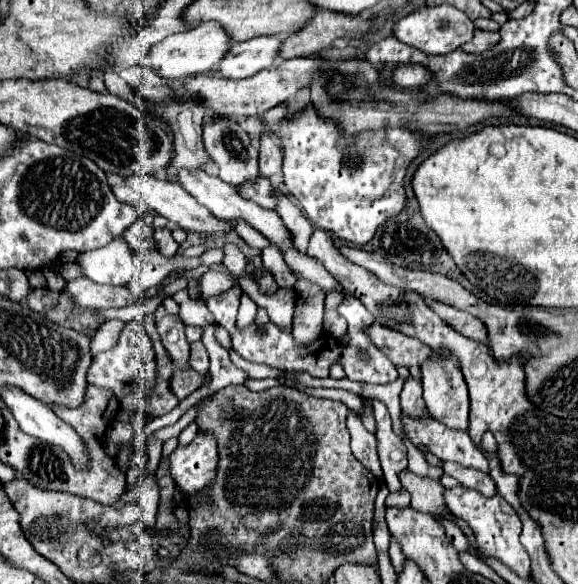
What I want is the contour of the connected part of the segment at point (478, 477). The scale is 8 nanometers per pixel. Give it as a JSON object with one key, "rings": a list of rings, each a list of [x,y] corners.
{"rings":[[[442,462],[442,470],[450,476],[454,476],[462,486],[466,488],[474,488],[478,492],[482,492],[484,496],[494,496],[496,494],[496,484],[490,478],[490,474],[482,472],[482,470],[474,470],[474,468],[466,468],[466,466],[458,466],[456,462]]]}

